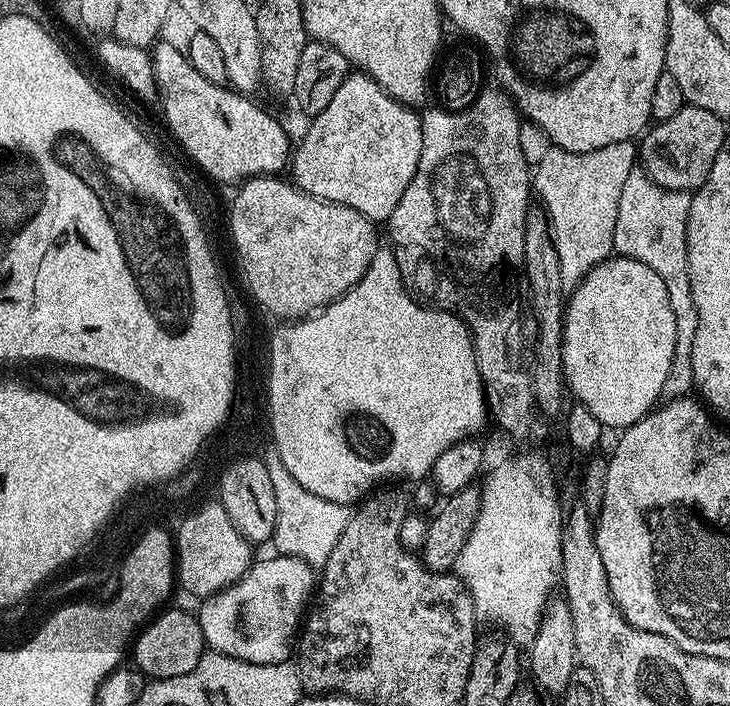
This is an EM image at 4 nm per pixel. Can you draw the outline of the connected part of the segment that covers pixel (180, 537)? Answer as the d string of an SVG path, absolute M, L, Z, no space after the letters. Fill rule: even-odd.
M201 503L197 513L183 518L174 532L174 560L178 565L178 580L188 592L207 598L239 580L253 563L249 541L240 535L226 514L223 504Z

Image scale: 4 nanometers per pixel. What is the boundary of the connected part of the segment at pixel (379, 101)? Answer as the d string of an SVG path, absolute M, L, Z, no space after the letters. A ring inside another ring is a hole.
M359 70L353 71L345 77L342 86L338 86L338 90L334 90L334 98L330 98L330 106L326 106L326 110L322 110L309 123L312 125L309 126L308 133L305 134L304 141L300 144L300 149L297 152L295 149L290 160L290 172L292 168L293 176L291 179L294 181L295 187L305 192L307 196L317 196L320 200L329 200L335 204L350 206L350 210L358 210L358 214L362 214L367 220L381 222L380 220L390 219L395 214L396 208L401 207L402 194L411 189L412 179L418 170L418 158L422 158L422 122L420 118L419 111L413 110L409 105L399 104L390 93L382 90L382 86L378 86L378 82L374 82L374 78L370 78Z

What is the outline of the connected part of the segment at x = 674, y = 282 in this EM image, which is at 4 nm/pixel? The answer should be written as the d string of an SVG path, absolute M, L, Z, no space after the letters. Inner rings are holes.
M634 170L626 178L618 198L618 218L612 239L612 247L619 255L646 262L646 266L650 266L650 270L654 270L654 274L666 282L670 306L676 315L676 345L670 374L666 374L664 383L665 401L687 397L694 388L694 381L688 375L692 370L692 362L686 358L686 354L691 353L696 333L696 307L688 285L688 202L689 197L685 193L666 190L644 175L643 171Z

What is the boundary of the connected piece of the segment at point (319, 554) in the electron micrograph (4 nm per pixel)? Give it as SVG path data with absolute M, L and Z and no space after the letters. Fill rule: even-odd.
M268 446L262 453L262 459L270 474L270 484L274 486L276 499L274 544L280 547L277 549L281 553L289 556L299 556L309 562L323 561L343 534L344 527L348 525L349 513L341 505L308 492L301 484L297 484L292 475L285 470L275 447Z

